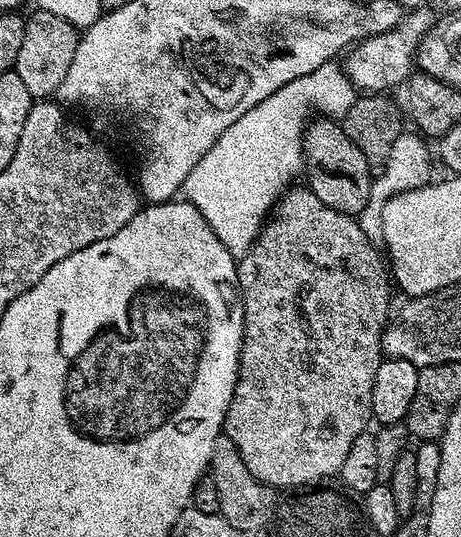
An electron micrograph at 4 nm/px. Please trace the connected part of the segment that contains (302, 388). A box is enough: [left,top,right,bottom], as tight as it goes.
[222,184,394,488]

